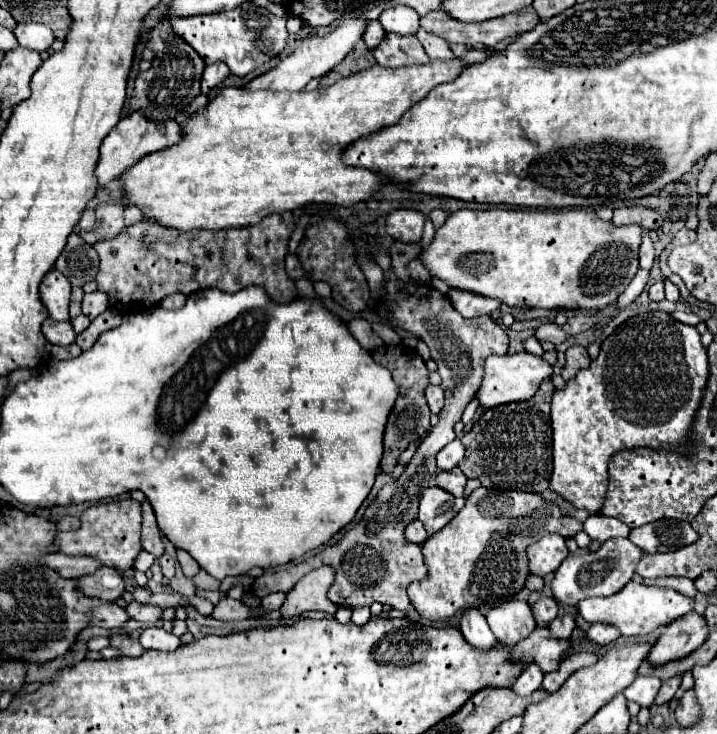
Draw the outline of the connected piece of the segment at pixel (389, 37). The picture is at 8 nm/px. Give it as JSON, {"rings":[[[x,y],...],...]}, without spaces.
{"rings":[[[387,33],[383,41],[373,49],[373,57],[381,67],[397,69],[401,65],[421,65],[431,63],[423,45],[415,35],[403,37],[397,33]]]}

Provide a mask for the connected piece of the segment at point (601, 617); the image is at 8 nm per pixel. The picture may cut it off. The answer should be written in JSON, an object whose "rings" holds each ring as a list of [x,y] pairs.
{"rings":[[[629,581],[619,593],[611,597],[589,597],[577,605],[579,615],[589,621],[589,623],[611,623],[615,625],[625,637],[635,637],[635,635],[649,635],[657,627],[667,625],[683,615],[687,615],[693,609],[693,599],[681,595],[675,589],[667,587],[645,587],[641,583]]]}

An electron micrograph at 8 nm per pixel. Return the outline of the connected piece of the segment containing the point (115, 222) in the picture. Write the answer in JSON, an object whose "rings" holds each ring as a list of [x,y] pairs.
{"rings":[[[103,203],[96,207],[97,209],[97,229],[93,231],[81,231],[76,225],[74,232],[78,234],[83,241],[93,245],[95,241],[107,241],[123,231],[123,207],[119,203]]]}

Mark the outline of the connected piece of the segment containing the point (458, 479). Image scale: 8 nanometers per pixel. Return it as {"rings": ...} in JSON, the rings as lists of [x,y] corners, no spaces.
{"rings":[[[459,467],[451,469],[451,471],[441,471],[437,475],[437,481],[435,485],[445,489],[447,493],[453,493],[455,497],[463,497],[463,489],[465,489],[465,483],[467,483],[467,477],[461,473]]]}

